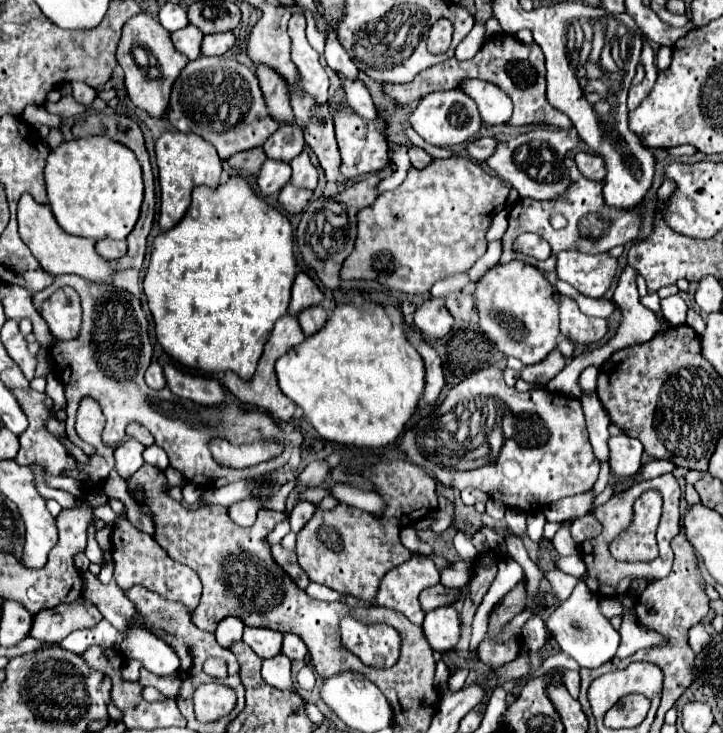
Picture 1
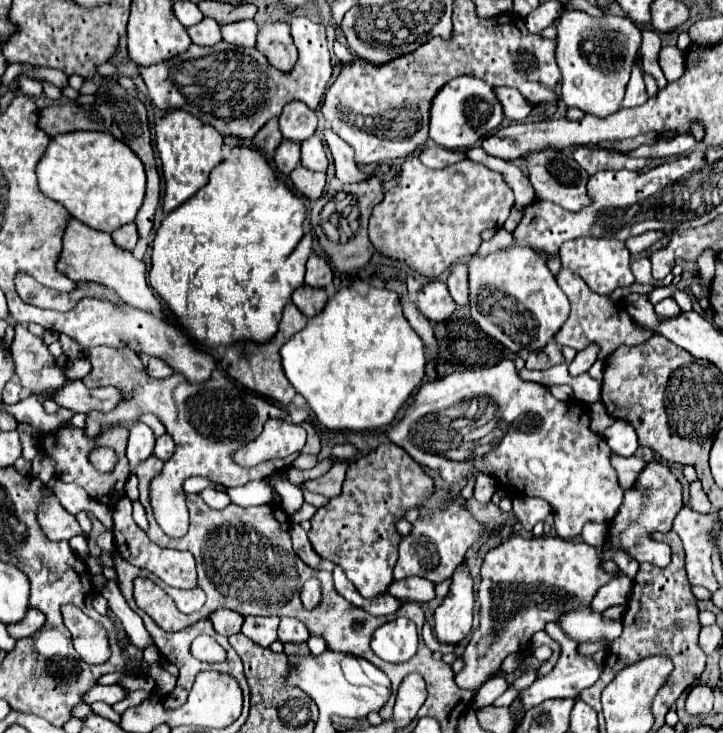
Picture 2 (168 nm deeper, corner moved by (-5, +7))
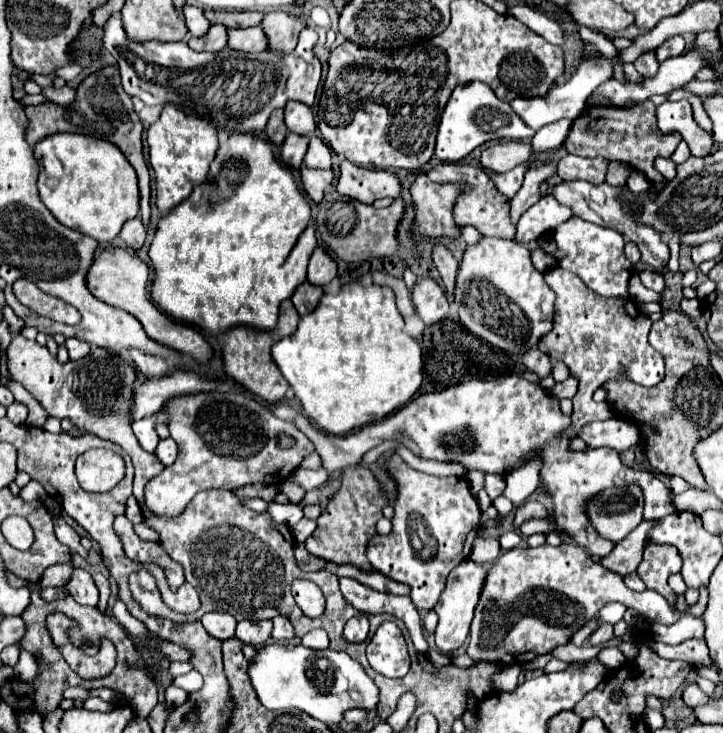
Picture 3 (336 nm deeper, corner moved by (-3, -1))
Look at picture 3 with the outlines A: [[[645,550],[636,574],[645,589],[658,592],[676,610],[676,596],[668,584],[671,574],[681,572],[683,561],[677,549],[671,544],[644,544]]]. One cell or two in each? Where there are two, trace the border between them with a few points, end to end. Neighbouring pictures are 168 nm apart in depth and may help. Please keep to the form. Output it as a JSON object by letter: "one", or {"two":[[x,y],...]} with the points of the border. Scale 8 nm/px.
{"A":"one"}

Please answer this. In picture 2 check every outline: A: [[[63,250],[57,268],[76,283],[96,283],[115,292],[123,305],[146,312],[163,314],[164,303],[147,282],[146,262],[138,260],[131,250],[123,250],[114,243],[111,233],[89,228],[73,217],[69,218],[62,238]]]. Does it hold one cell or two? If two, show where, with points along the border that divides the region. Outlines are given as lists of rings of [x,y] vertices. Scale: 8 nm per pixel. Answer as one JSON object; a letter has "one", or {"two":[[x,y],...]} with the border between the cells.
{"A":"one"}

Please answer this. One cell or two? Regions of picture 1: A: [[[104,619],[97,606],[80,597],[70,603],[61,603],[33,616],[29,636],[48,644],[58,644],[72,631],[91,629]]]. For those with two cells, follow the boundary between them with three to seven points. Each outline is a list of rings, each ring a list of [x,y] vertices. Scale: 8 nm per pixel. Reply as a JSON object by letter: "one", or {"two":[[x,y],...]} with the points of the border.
{"A":"one"}

